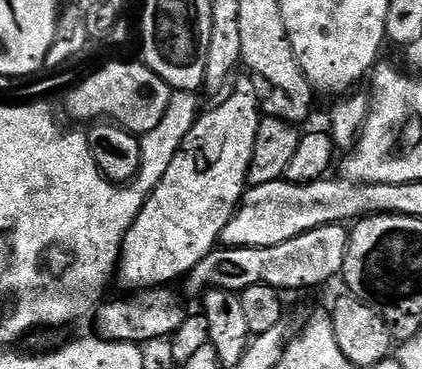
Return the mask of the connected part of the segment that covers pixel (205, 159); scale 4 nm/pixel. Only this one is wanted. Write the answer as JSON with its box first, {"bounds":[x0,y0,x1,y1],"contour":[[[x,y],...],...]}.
{"bounds":[119,82,263,290],"contour":[[[241,82],[237,91],[230,98],[222,100],[218,106],[209,111],[198,113],[197,123],[187,132],[179,152],[175,152],[175,160],[171,160],[171,168],[167,168],[163,180],[151,192],[151,196],[143,204],[135,224],[127,232],[121,245],[121,261],[119,278],[133,290],[151,290],[165,288],[176,278],[184,279],[212,250],[218,249],[223,228],[231,220],[237,207],[245,197],[249,180],[251,152],[255,152],[255,136],[259,132],[259,124],[263,117],[263,106],[249,86]]]}

